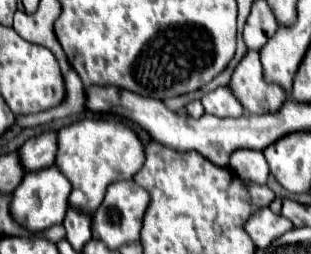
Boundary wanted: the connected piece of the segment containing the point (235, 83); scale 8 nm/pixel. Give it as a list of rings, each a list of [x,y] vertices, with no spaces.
[[[248,52],[236,66],[232,80],[228,84],[230,92],[238,98],[238,102],[248,114],[276,112],[286,100],[282,88],[266,84],[262,80],[260,68],[262,66],[258,60],[258,52]]]

